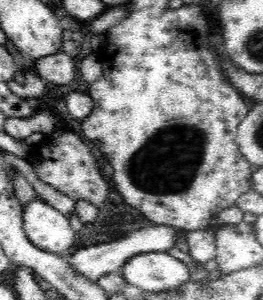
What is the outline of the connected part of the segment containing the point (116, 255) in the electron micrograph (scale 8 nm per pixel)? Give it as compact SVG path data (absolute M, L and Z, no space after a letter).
M152 225L131 231L127 236L120 239L109 241L108 243L99 243L90 247L80 248L70 256L66 257L76 272L83 274L86 278L90 278L92 282L97 283L97 279L102 277L102 274L112 273L121 270L124 263L138 255L138 253L166 252L176 245L178 239L178 228L168 225Z

